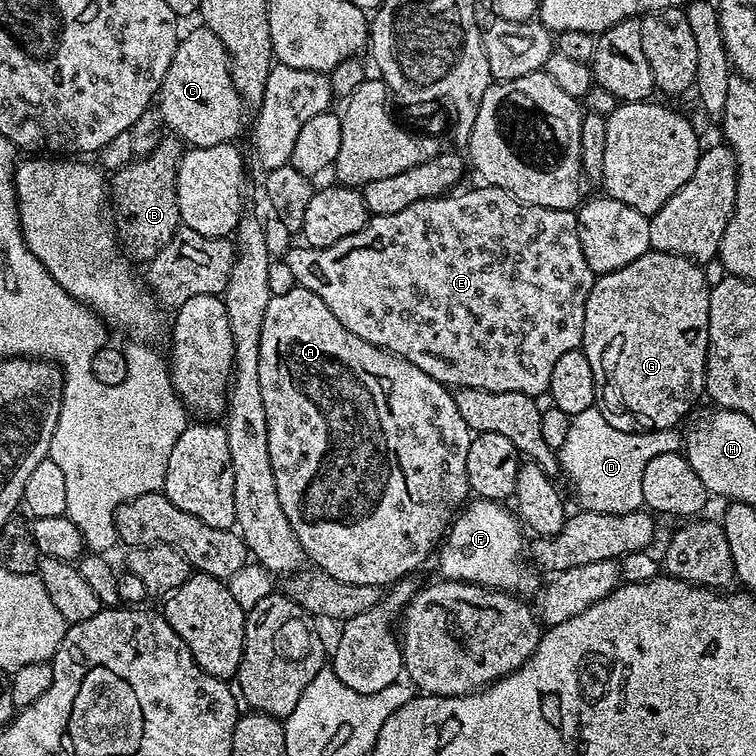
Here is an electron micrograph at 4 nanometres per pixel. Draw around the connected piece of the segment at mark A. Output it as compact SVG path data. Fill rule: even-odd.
M291 286L285 292L277 291L273 295L270 306L266 306L266 318L262 318L262 342L258 350L258 386L262 386L262 406L266 406L266 426L268 427L268 449L270 450L270 466L274 474L274 486L278 488L278 502L282 502L282 510L286 514L286 518L290 522L290 526L294 530L294 534L298 538L303 555L313 560L311 562L317 569L332 575L339 582L350 584L376 584L381 586L391 586L398 580L411 577L415 568L420 568L428 560L428 555L437 551L438 545L443 541L454 517L465 507L466 501L470 496L468 487L468 479L466 478L466 454L470 450L470 442L474 435L471 428L466 426L466 421L462 418L462 414L458 414L458 406L456 405L455 395L445 385L439 384L434 378L430 378L430 374L426 374L422 370L418 370L418 366L414 366L410 362L406 362L400 356L396 356L392 352L387 352L385 348L366 342L362 338L358 338L358 334L350 334L350 330L346 330L346 326L342 326L342 322L338 322L338 318L334 318L334 314L330 314L330 310L326 306L326 302L322 302L322 298L318 298L318 294L314 294L310 290L299 286Z

